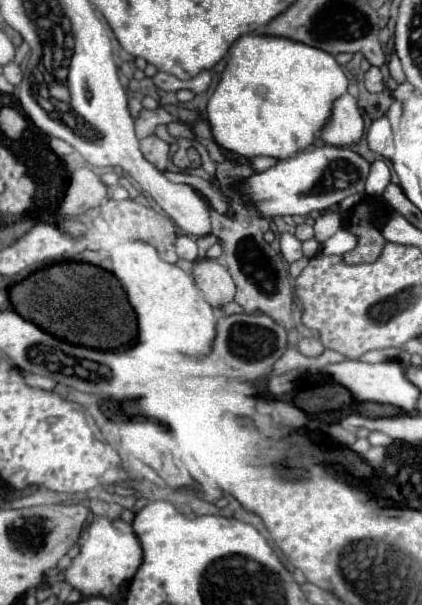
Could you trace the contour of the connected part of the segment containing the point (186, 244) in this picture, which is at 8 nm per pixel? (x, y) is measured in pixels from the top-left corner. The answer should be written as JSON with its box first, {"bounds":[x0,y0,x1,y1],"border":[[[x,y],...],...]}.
{"bounds":[175,236,197,262],"border":[[[179,236],[177,238],[177,244],[175,244],[175,248],[177,248],[177,256],[179,258],[185,258],[185,260],[191,260],[191,262],[195,262],[197,260],[197,244],[195,244],[195,238],[193,236]]]}

